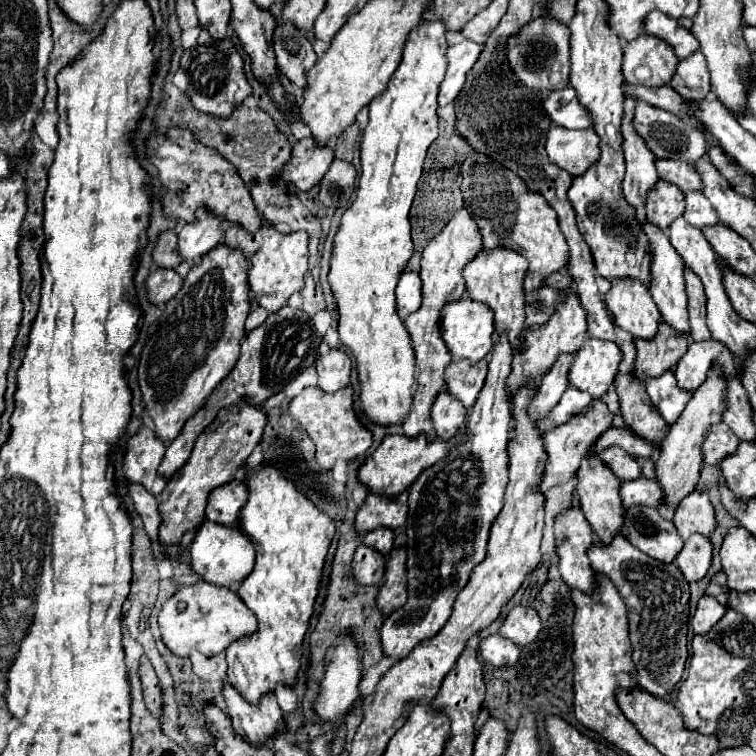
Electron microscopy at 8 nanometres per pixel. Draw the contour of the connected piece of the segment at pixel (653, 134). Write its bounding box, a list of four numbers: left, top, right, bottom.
[633,102,707,162]

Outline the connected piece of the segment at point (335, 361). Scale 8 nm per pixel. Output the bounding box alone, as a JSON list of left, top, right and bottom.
[317,350,351,392]

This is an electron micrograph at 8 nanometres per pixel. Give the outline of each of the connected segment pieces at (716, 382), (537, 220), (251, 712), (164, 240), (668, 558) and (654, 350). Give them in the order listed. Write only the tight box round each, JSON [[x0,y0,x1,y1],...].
[[657,366,727,508],[461,154,569,292],[223,464,335,746],[153,230,183,268],[625,506,683,562],[635,322,689,382]]

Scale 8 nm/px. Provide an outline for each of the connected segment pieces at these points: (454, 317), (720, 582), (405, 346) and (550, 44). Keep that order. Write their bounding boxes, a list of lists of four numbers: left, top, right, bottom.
[[441,296,495,362],[707,572,729,604],[329,22,447,426],[509,18,569,90]]

